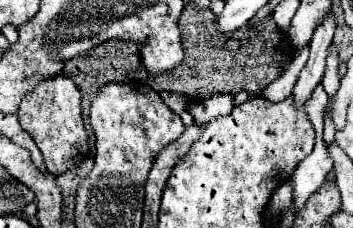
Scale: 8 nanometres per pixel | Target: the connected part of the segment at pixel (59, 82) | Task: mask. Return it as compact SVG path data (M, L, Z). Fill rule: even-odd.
M64 74L48 80L46 84L38 84L36 90L24 96L18 108L20 126L32 136L36 146L42 152L44 164L50 174L62 174L74 166L78 166L88 154L88 134L82 122L82 106L80 106L80 90L78 86Z

